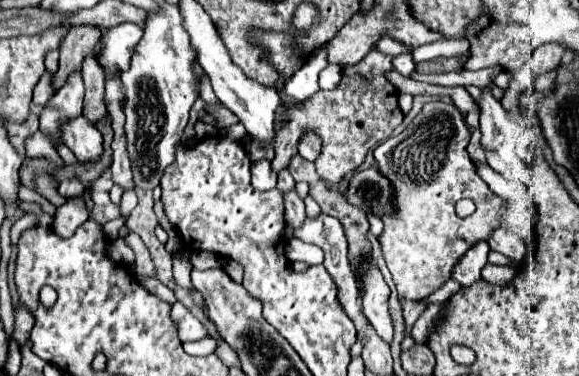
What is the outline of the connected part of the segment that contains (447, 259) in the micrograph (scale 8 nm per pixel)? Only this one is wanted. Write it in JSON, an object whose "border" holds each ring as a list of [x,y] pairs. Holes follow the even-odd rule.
{"border":[[[430,101],[424,103],[422,111],[400,135],[386,139],[374,149],[378,169],[384,171],[384,175],[388,175],[388,179],[392,179],[392,185],[396,187],[396,215],[382,219],[384,231],[380,235],[380,245],[400,299],[426,299],[428,295],[432,295],[450,279],[452,265],[458,261],[458,257],[478,241],[488,241],[492,231],[500,227],[500,211],[504,207],[504,201],[496,193],[492,193],[476,173],[476,165],[466,151],[468,141],[470,129],[464,123],[464,115],[458,111],[458,107],[454,103]],[[464,197],[470,197],[476,203],[476,213],[466,219],[458,217],[454,211],[456,201]]]}

